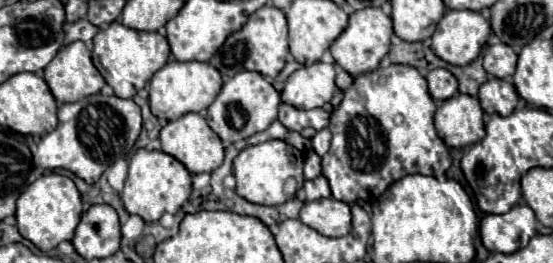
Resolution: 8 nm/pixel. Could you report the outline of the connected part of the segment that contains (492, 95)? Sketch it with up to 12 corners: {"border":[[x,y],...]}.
{"border":[[492,77],[480,85],[482,111],[510,115],[518,93],[512,83]]}

